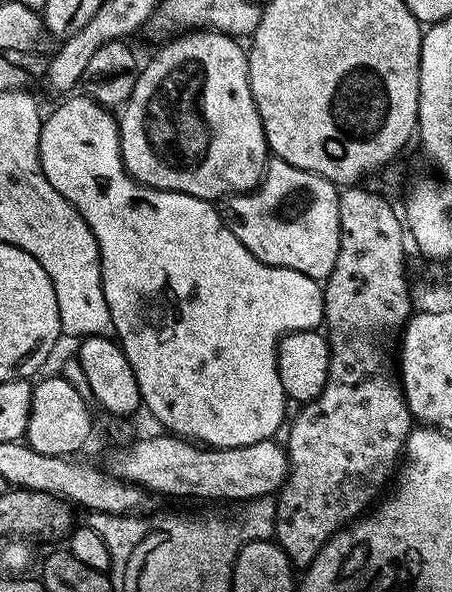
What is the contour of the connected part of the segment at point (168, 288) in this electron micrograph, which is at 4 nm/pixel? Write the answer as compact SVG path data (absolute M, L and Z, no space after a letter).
M85 95L65 98L63 105L55 107L51 113L45 114L42 130L40 131L40 163L48 183L76 207L78 214L85 219L92 235L98 244L98 254L102 257L102 290L104 299L108 303L108 311L112 315L114 324L113 336L122 346L128 363L132 363L132 372L136 375L136 383L140 383L140 395L145 412L150 412L167 434L183 438L191 443L212 449L228 449L230 447L248 447L248 443L260 443L271 440L274 432L287 420L286 405L288 398L284 386L280 383L278 370L278 342L287 333L296 331L317 330L324 321L323 286L308 275L300 271L292 271L284 267L276 267L256 259L240 239L236 239L229 224L214 210L211 202L193 197L187 193L174 193L171 189L153 189L141 185L131 177L130 172L122 162L122 148L118 138L118 121L109 108L98 105Z

